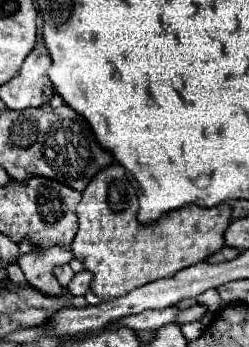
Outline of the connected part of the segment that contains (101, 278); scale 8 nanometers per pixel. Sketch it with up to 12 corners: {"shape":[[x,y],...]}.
{"shape":[[113,163],[77,205],[75,259],[109,301],[219,251],[233,209],[143,225]]}

